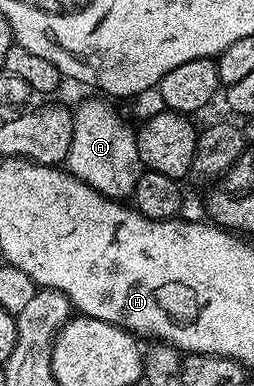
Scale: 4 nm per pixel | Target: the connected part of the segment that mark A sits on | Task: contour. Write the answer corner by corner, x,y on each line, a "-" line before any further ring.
90,98
76,106
72,148
68,152
64,166
84,184
96,188
96,192
109,198
126,200
133,195
136,180
144,169
138,151
138,135
135,127
130,127
109,106
109,101
98,98

